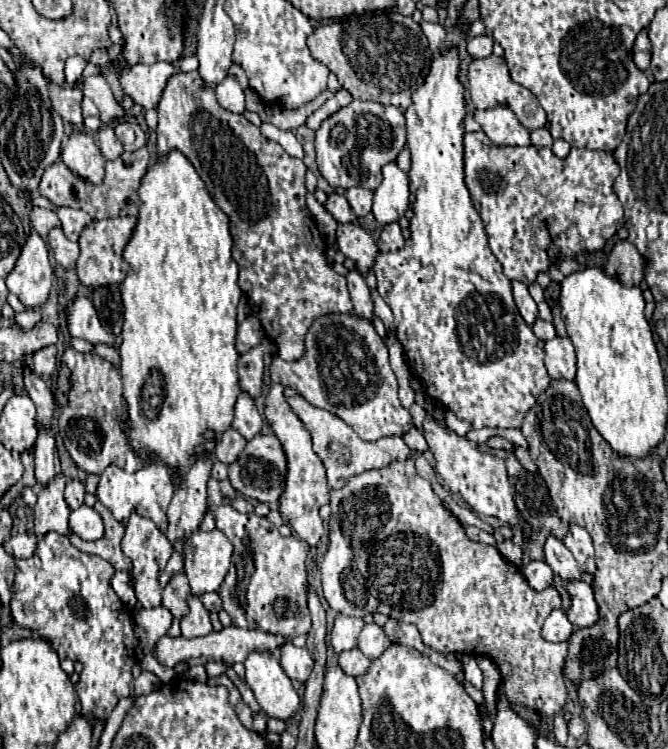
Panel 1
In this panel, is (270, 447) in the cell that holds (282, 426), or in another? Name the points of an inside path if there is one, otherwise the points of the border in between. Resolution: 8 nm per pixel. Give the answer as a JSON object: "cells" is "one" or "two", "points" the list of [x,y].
{"cells":"two","points":[[270,431],[275,433],[275,436],[281,441],[287,457],[285,491],[278,502]]}

